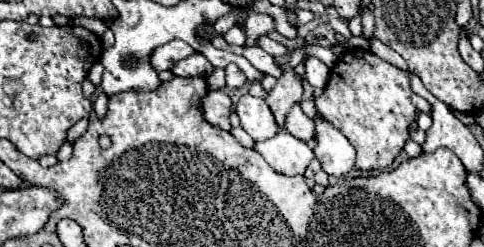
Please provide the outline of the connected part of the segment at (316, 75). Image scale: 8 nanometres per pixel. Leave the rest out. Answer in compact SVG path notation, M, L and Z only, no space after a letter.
M315 56L307 58L307 62L305 62L305 80L313 88L325 88L327 86L327 80L329 80L329 66L323 64Z

